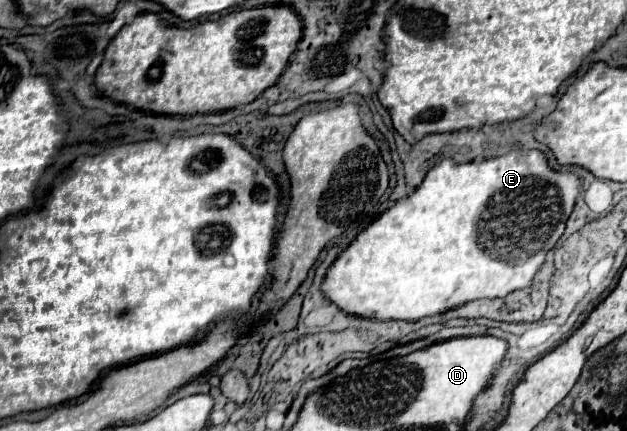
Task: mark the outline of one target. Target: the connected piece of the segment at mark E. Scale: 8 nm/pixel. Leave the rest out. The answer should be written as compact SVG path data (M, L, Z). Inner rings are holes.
M517 149L501 157L467 163L443 159L409 199L397 201L357 235L329 267L321 291L339 309L379 321L419 321L475 299L505 297L533 283L547 253L563 235L581 191L583 179L579 175L551 169L545 153L537 149Z

